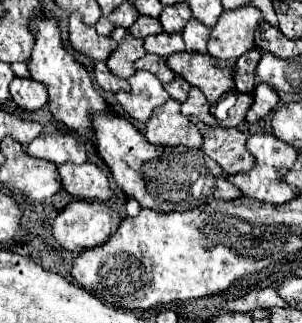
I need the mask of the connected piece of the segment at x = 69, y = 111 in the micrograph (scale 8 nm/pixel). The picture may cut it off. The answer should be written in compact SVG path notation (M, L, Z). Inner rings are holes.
M35 19L31 23L31 29L37 37L35 47L33 47L33 55L27 61L29 71L31 71L31 79L41 81L43 85L47 85L49 91L49 111L51 115L61 121L65 127L69 127L71 131L75 131L81 137L93 137L93 123L91 123L91 115L93 113L101 113L107 109L105 99L97 93L95 85L89 79L87 69L75 61L73 53L69 49L63 47L61 41L61 33L57 27L55 19Z

